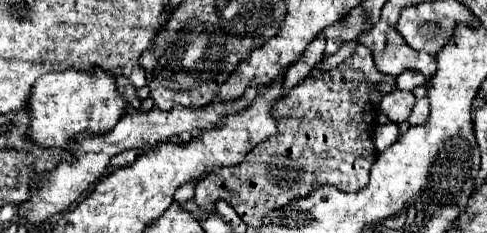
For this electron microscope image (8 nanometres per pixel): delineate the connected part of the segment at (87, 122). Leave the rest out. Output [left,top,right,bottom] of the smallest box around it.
[28,66,126,148]

